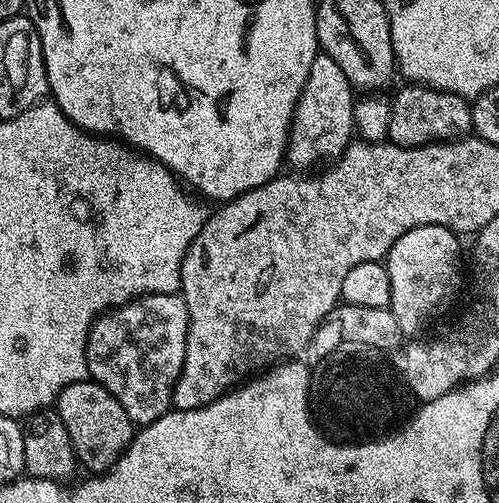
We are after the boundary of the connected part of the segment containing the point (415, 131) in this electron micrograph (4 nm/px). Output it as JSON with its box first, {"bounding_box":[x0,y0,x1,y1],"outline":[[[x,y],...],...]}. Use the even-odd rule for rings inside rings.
{"bounding_box":[387,84,472,146],"outline":[[[403,84],[390,99],[391,115],[387,138],[397,146],[424,146],[430,142],[454,142],[472,133],[468,99],[418,84]]]}

